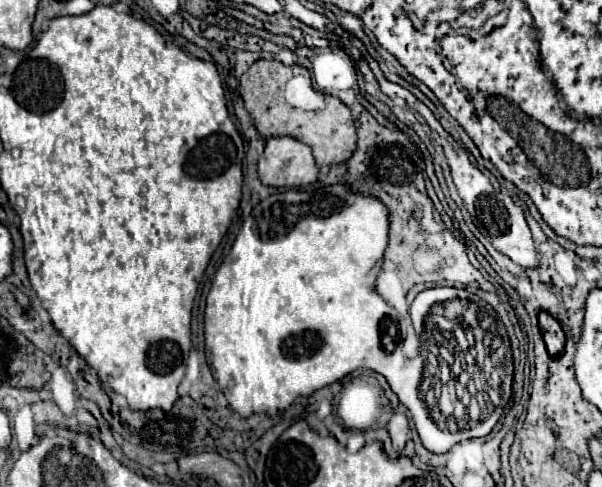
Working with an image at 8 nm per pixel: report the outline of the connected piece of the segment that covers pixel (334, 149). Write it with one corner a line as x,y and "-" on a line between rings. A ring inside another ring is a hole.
259,58
253,62
253,66
241,76
239,82
239,94
245,102
247,112
251,114
253,126
263,138
277,138
277,136
291,136
307,146
311,146
313,156
317,160
317,166
331,166
331,164
341,164
351,158
351,154
357,148
357,134
355,134
355,124
351,110
333,96
327,96
327,106
325,110
319,112
305,112
291,108
285,102
283,88
285,82
293,76
291,68
277,60
263,60

